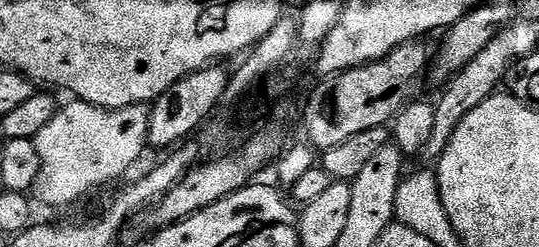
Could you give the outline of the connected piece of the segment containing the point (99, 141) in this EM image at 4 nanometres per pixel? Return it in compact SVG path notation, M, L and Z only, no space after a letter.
M70 101L70 106L62 105L57 115L33 139L39 152L41 167L32 193L36 201L45 206L69 206L80 198L88 196L92 190L121 178L141 158L149 141L149 110L145 106L128 106L122 110L104 110L102 106L92 106L89 102Z

